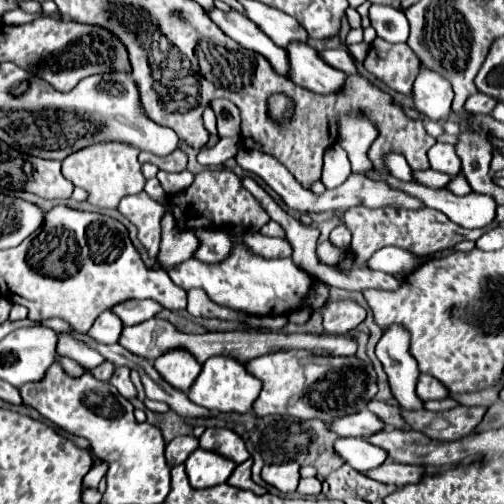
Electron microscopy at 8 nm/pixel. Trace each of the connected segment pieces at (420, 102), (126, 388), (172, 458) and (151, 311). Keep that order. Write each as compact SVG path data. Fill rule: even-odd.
M421 68L421 74L413 86L415 108L433 122L445 122L451 116L453 88L439 74Z
M117 366L109 382L119 390L119 394L121 394L123 398L127 398L127 400L133 400L133 398L135 398L137 390L135 390L131 378L129 378L129 368L125 368L125 366Z
M179 436L175 440L171 440L165 448L165 458L167 458L167 464L173 468L177 464L183 464L187 460L187 456L199 446L197 438L193 436Z
M127 300L123 304L115 304L111 312L117 312L117 316L123 320L123 324L139 324L149 318L153 318L163 308L153 300Z

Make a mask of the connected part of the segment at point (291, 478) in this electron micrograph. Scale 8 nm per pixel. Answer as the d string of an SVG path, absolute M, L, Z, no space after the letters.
M289 462L289 464L271 464L271 466L263 466L261 478L275 486L279 492L283 494L293 494L297 490L297 482L299 482L299 464Z

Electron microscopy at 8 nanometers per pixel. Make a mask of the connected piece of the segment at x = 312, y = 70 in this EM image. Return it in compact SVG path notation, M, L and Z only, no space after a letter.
M289 44L287 52L291 60L291 80L297 86L323 96L345 88L349 76L325 64L309 44Z

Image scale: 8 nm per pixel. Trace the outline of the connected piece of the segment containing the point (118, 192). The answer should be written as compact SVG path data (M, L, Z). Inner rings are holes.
M101 142L101 144L93 144L89 148L83 148L79 152L69 154L63 160L63 176L67 176L67 180L71 180L75 186L87 190L89 202L91 202L89 204L87 200L79 203L74 201L74 209L88 212L95 211L108 216L107 213L111 213L112 208L117 210L117 204L123 196L141 192L145 186L145 178L141 174L141 164L137 162L137 154L139 153L140 150L131 148L127 144Z

